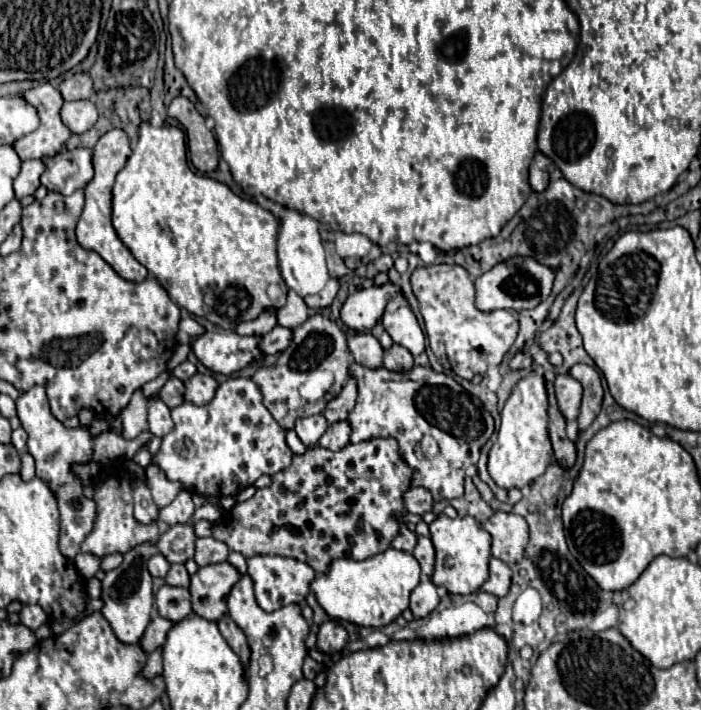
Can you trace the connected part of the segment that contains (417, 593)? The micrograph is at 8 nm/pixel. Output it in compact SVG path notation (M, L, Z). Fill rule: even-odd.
M427 579L417 585L417 589L411 593L411 611L415 619L427 617L435 607L439 605L439 595L435 585Z

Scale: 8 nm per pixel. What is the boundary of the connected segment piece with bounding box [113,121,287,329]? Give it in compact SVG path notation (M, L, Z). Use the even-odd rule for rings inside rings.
M143 121L139 125L139 143L137 147L133 149L131 157L127 159L127 165L117 173L117 179L115 179L115 185L113 185L113 227L119 235L119 239L129 247L129 251L135 255L135 259L145 265L149 269L149 273L153 273L159 283L167 289L169 297L183 309L187 309L189 313L193 315L199 315L199 317L207 317L211 323L215 325L221 325L223 329L233 329L239 321L251 321L255 319L257 315L261 315L261 311L265 307L283 307L285 305L285 297L287 297L287 287L285 291L281 293L281 297L277 301L271 301L269 295L267 295L267 287L269 285L281 285L283 279L281 279L281 273L279 273L279 263L277 263L277 255L275 255L275 247L277 247L277 219L271 211L259 207L255 201L247 201L247 199L241 199L239 195L235 195L227 185L211 179L211 177L205 177L205 175L199 175L195 171L189 169L189 163L187 163L187 157L185 157L185 133L179 129L179 127L171 127L171 125L163 125L163 127L153 127L149 121Z

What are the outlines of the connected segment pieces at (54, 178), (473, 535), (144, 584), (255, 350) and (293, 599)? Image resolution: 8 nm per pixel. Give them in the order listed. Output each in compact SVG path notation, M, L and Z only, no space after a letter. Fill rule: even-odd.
M77 147L73 151L59 151L55 157L47 159L47 169L41 175L43 187L57 191L61 195L71 195L77 189L83 189L93 179L91 151Z
M439 515L431 525L431 541L435 545L437 561L435 573L431 581L435 585L445 585L449 593L475 593L489 575L489 559L491 559L491 535L475 521L471 515L449 519L447 515Z
M155 541L141 543L139 547L133 547L131 551L127 551L123 563L117 569L109 571L101 581L101 587L103 587L101 597L105 601L105 607L101 609L101 613L109 621L119 641L123 643L139 643L139 639L145 633L145 627L151 621L153 593L151 593L151 575L147 571L147 559L151 559L151 555L157 555L157 553L159 549Z
M207 331L193 343L193 353L211 371L231 375L241 371L253 361L261 361L259 351L261 335L241 337L237 333Z
M255 555L247 559L249 565L249 577L255 583L255 599L261 609L275 611L279 607L301 603L309 595L311 579L315 579L315 571L297 559L291 557L279 557L279 555Z

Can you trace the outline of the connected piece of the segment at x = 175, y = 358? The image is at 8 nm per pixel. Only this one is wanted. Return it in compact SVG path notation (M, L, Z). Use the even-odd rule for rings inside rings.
M179 345L172 355L171 359L169 360L169 367L167 367L167 369L169 369L169 372L172 372L172 370L175 368L175 365L179 365L184 360L186 360L190 351L190 345Z

